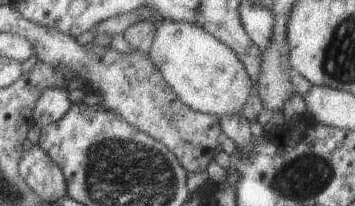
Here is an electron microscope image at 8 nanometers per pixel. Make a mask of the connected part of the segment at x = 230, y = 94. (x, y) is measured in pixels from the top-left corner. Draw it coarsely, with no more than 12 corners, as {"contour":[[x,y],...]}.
{"contour":[[158,24],[151,59],[190,108],[238,115],[253,82],[197,24]]}

